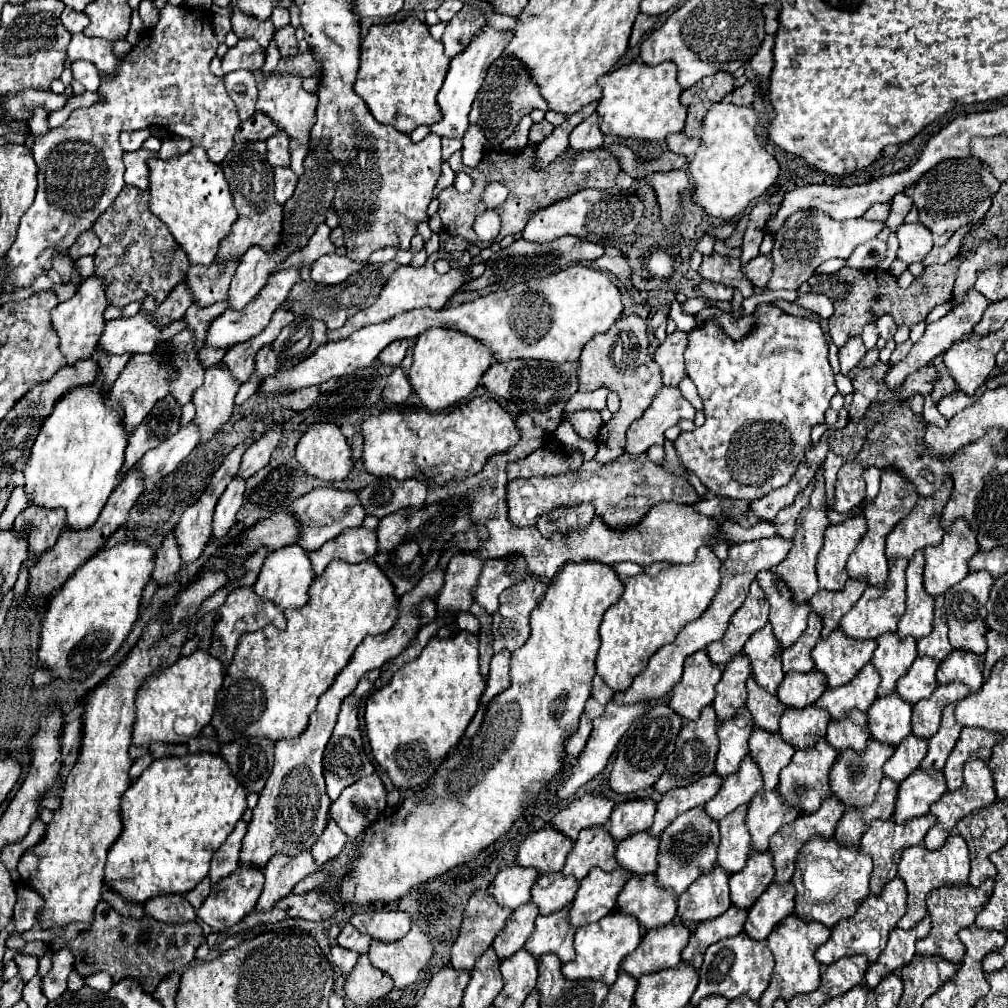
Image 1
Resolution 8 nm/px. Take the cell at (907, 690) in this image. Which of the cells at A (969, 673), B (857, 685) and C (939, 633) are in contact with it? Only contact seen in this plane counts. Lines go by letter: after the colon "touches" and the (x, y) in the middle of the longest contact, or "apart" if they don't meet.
A: touches (935, 674)
B: apart
C: touches (929, 657)

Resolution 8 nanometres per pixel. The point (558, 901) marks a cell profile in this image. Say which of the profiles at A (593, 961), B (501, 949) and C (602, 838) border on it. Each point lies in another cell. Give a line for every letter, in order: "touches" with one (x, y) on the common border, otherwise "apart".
A: apart
B: touches (537, 906)
C: touches (569, 875)

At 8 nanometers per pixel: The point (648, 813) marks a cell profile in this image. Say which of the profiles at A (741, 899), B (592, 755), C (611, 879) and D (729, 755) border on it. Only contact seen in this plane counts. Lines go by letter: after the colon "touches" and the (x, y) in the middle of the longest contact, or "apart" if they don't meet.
A: apart
B: apart
C: apart
D: apart

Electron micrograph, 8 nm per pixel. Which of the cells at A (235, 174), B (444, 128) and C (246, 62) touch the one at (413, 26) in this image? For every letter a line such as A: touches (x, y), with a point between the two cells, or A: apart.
A: apart
B: touches (437, 94)
C: apart

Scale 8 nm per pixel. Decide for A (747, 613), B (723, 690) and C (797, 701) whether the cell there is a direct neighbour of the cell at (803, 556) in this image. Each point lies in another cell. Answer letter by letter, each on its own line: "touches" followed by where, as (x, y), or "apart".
A: apart
B: apart
C: apart

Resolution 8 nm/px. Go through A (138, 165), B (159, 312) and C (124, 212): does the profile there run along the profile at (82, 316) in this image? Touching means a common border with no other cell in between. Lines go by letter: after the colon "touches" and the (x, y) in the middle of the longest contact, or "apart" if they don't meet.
A: apart
B: apart
C: touches (104, 287)

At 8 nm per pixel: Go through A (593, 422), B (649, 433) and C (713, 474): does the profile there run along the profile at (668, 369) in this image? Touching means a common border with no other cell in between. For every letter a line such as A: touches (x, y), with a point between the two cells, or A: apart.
A: apart
B: touches (670, 385)
C: touches (684, 353)

